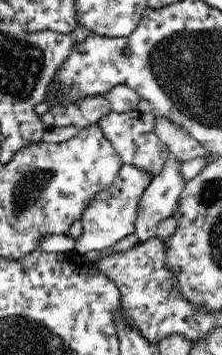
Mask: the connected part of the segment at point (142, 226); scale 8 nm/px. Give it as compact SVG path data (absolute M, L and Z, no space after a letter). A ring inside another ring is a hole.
M170 157L162 166L158 175L153 176L152 181L150 181L151 185L144 190L144 194L138 205L139 211L135 222L135 234L138 236L140 242L156 237L158 225L176 214L180 201L179 198L186 186L186 181L182 179L179 172L179 165L181 163L182 161L177 158Z

